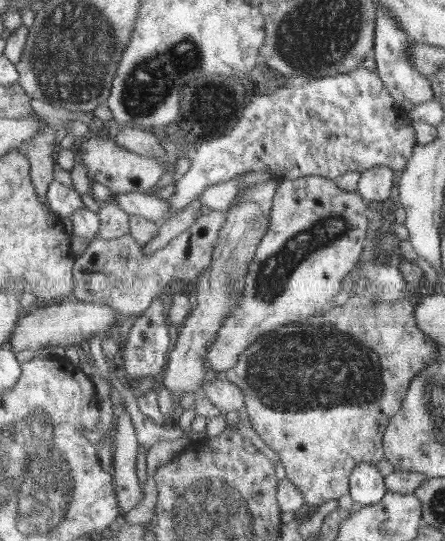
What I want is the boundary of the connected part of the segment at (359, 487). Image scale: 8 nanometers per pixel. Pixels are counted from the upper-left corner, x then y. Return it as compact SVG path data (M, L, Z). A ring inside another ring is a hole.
M372 462L359 463L351 475L350 495L356 506L378 503L385 494L384 478Z

